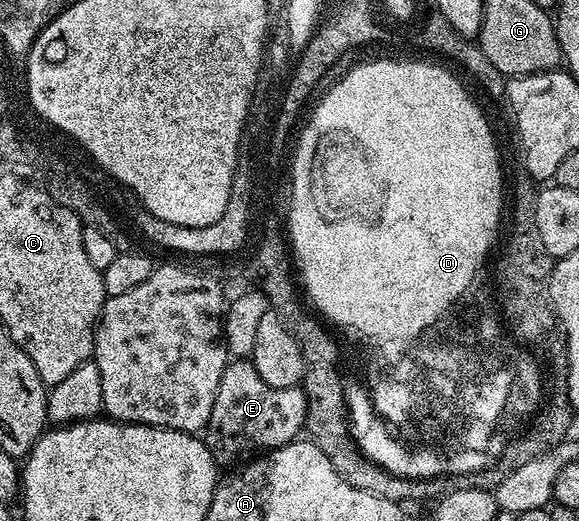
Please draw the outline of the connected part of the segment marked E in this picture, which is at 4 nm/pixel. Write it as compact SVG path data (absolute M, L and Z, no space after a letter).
M232 359L217 386L213 414L205 429L205 443L216 465L238 465L252 454L266 454L300 439L306 423L307 396L302 387L269 386L261 379L261 374L257 374L250 359Z

